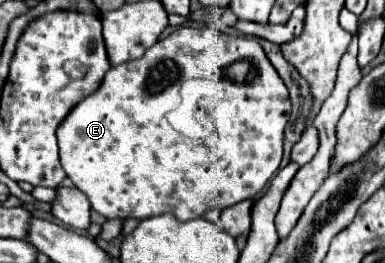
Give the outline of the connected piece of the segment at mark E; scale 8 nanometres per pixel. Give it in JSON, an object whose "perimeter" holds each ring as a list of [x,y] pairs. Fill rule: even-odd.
{"perimeter":[[[177,27],[169,37],[157,41],[151,49],[145,51],[143,57],[139,59],[131,59],[127,63],[121,63],[117,67],[111,67],[103,79],[103,83],[99,85],[99,89],[85,97],[81,103],[77,103],[73,107],[73,111],[69,111],[69,115],[59,123],[57,127],[57,141],[59,141],[59,157],[61,157],[61,165],[67,173],[67,177],[73,181],[73,185],[77,189],[81,189],[87,197],[91,207],[101,213],[107,219],[127,219],[127,217],[135,217],[135,219],[147,219],[147,217],[155,217],[155,215],[163,215],[163,213],[173,213],[177,219],[181,221],[189,221],[189,219],[197,219],[203,217],[205,211],[209,209],[225,209],[233,203],[239,203],[243,199],[255,197],[261,193],[261,189],[267,185],[267,181],[275,175],[275,171],[281,165],[281,157],[283,157],[283,137],[285,137],[285,127],[289,123],[289,115],[291,115],[291,103],[289,103],[289,91],[285,87],[285,83],[281,83],[281,77],[277,75],[275,67],[269,63],[265,51],[261,51],[261,45],[257,39],[251,37],[239,37],[239,35],[225,35],[213,27]],[[241,61],[241,81],[237,81],[237,77],[229,77],[229,69],[233,63]],[[189,79],[209,79],[215,81],[213,89],[209,89],[207,93],[203,93],[203,105],[193,105],[193,109],[185,109],[187,105],[183,103],[183,113],[173,113],[179,105],[181,105],[181,89],[183,83]]]}

